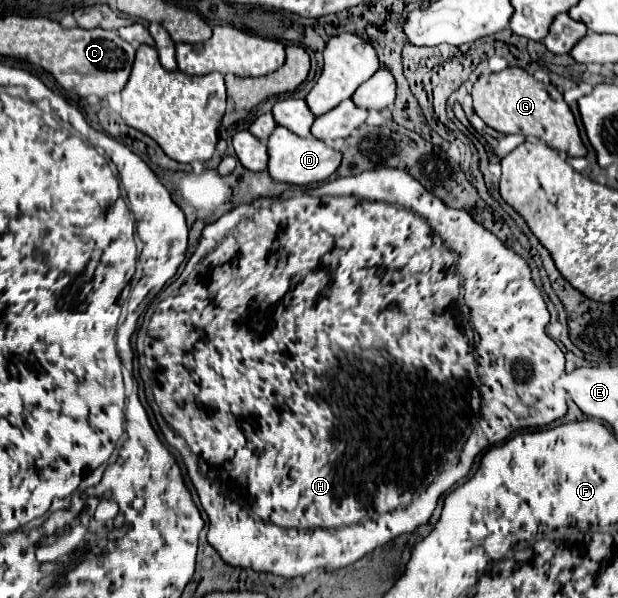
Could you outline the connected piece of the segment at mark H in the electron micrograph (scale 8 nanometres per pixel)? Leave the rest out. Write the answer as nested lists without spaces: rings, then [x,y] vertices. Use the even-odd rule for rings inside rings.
[[[376,168],[372,172],[364,172],[364,174],[358,174],[349,177],[337,177],[332,182],[324,182],[319,184],[314,189],[305,191],[304,187],[299,187],[283,192],[278,197],[263,197],[252,204],[244,204],[236,207],[232,212],[224,214],[222,218],[218,218],[214,224],[208,224],[202,232],[202,238],[200,238],[200,244],[196,248],[196,252],[192,254],[192,258],[188,260],[186,264],[186,270],[184,274],[163,289],[158,295],[158,310],[154,312],[154,316],[150,318],[150,324],[148,324],[148,332],[152,336],[152,352],[154,352],[154,360],[158,364],[156,368],[156,382],[153,378],[153,373],[143,363],[142,355],[138,356],[140,363],[140,378],[143,380],[145,388],[145,395],[147,402],[153,409],[156,421],[159,425],[163,435],[166,436],[168,444],[176,449],[179,454],[184,457],[183,461],[186,465],[186,470],[196,492],[198,492],[198,498],[202,502],[202,508],[206,510],[208,514],[208,542],[218,550],[218,554],[222,556],[224,562],[232,564],[232,566],[242,566],[242,568],[254,568],[258,572],[272,572],[272,574],[278,574],[278,576],[284,576],[284,578],[296,578],[296,576],[304,576],[304,574],[310,574],[314,572],[316,568],[320,570],[338,570],[338,568],[344,568],[344,566],[350,566],[354,564],[356,560],[360,560],[364,554],[372,552],[374,548],[386,544],[388,540],[400,536],[400,534],[408,534],[408,532],[414,532],[418,526],[426,524],[430,518],[432,518],[432,512],[436,508],[436,500],[444,495],[444,492],[448,492],[454,484],[458,484],[462,478],[468,476],[468,472],[472,470],[474,466],[474,460],[484,452],[488,450],[490,446],[498,444],[498,442],[504,442],[510,434],[522,430],[522,428],[542,428],[542,426],[548,426],[552,422],[556,422],[558,418],[562,418],[566,414],[566,392],[554,392],[554,382],[564,374],[564,366],[566,366],[566,358],[562,354],[562,350],[556,346],[556,342],[546,334],[546,324],[550,320],[550,314],[548,314],[548,308],[546,308],[546,302],[540,294],[540,290],[534,286],[532,282],[532,276],[530,276],[530,268],[526,264],[526,260],[522,256],[518,256],[514,250],[506,248],[494,234],[490,234],[484,226],[476,224],[472,220],[472,216],[466,212],[466,210],[454,210],[454,208],[448,208],[440,198],[436,198],[434,194],[430,194],[420,182],[416,182],[410,174],[404,174],[404,170],[392,170],[392,168]],[[472,332],[476,334],[476,338],[480,338],[480,396],[482,396],[482,402],[480,402],[480,410],[478,410],[478,364],[476,364],[476,352],[474,352],[474,340],[472,340]]]

